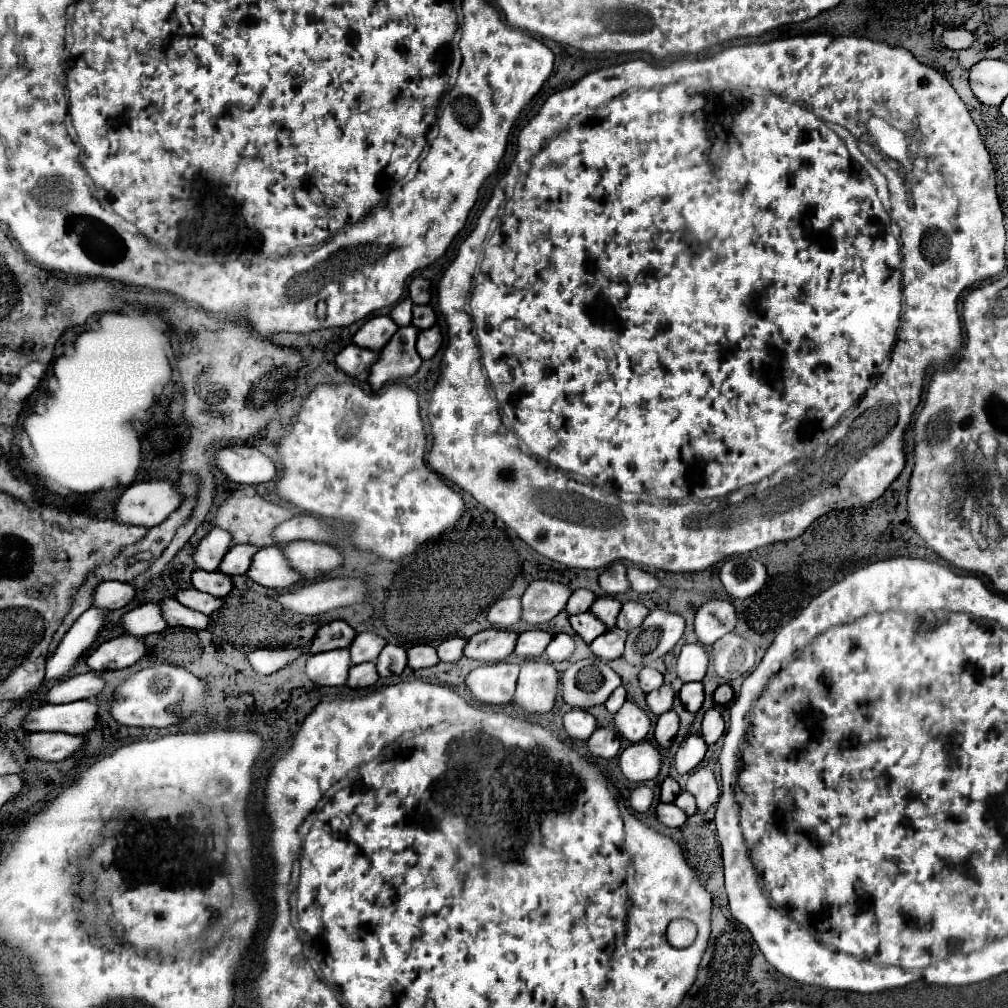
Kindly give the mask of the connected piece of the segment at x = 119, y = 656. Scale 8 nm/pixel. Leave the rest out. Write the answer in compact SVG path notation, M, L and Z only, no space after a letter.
M122 635L98 645L86 657L88 667L96 667L92 671L114 671L134 665L146 653L144 641L138 637Z

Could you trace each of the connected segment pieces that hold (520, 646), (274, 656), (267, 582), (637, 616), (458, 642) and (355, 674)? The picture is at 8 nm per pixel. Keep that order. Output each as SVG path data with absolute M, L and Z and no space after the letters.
M524 631L518 635L514 653L524 659L540 657L546 649L546 643L550 643L550 639L552 639L552 635L546 631Z
M256 649L256 651L250 651L246 657L248 657L248 661L250 661L250 665L256 673L272 675L278 669L282 669L284 665L298 659L300 653L302 653L300 649L292 649L292 651L286 651L286 649Z
M276 545L260 547L260 551L254 553L246 575L270 589L288 589L302 579L296 571L290 569L286 557Z
M626 601L622 605L620 615L618 615L618 627L624 629L624 631L632 631L632 629L636 629L636 627L642 625L642 621L644 621L646 615L648 615L648 609L642 603Z
M454 637L454 639L446 639L438 645L438 659L446 661L446 663L454 663L458 659L462 659L462 649L466 645L466 639Z
M362 663L362 665L352 665L348 673L348 687L370 687L378 681L376 665L374 663Z

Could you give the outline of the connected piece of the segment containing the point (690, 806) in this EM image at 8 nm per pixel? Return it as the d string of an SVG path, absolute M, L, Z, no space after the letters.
M682 791L674 803L676 803L686 815L694 815L694 813L696 813L696 801L694 801L694 797L692 797L688 791Z

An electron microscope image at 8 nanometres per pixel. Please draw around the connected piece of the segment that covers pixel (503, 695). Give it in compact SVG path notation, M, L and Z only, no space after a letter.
M500 661L470 671L464 683L478 701L490 705L502 705L512 701L516 679L518 679L518 665Z

